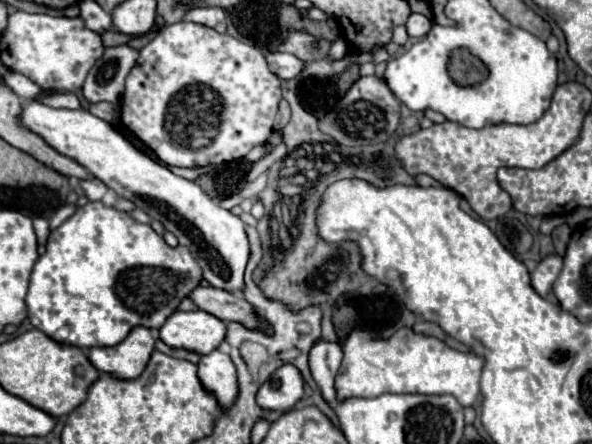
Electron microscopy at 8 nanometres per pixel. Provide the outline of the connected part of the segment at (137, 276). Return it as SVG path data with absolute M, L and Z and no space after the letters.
M93 201L77 209L59 229L49 235L47 251L33 267L25 303L33 327L41 329L57 343L75 345L81 349L113 347L121 343L137 325L159 329L163 321L177 311L179 301L187 297L187 293L191 293L201 279L201 269L187 249L181 245L169 247L149 225L137 223L127 213L105 207L101 201Z

